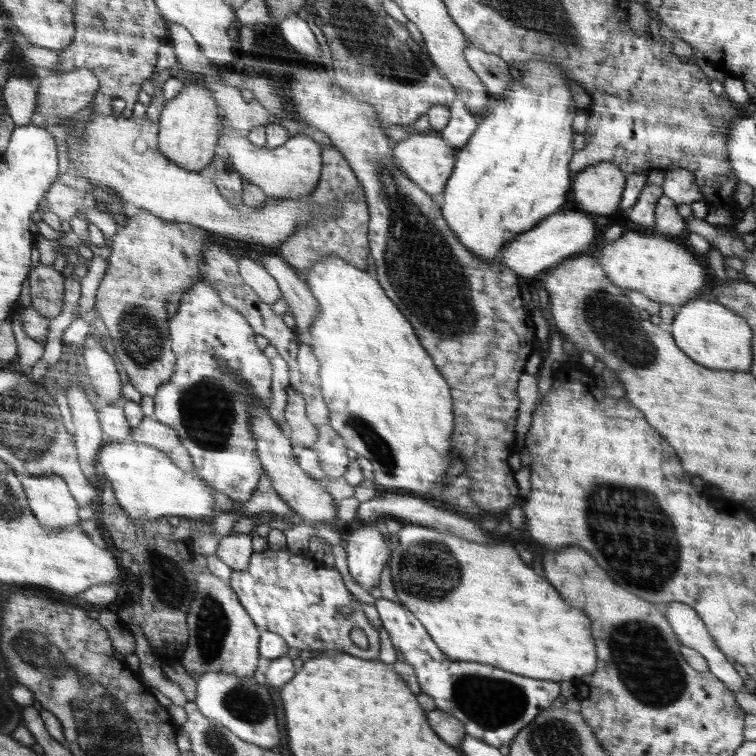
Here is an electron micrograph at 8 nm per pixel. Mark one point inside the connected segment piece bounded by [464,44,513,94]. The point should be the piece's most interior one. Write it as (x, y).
(494, 73)

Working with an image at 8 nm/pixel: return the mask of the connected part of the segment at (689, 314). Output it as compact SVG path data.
M698 297L684 304L677 310L669 331L678 348L706 368L748 372L752 366L753 332L750 325L740 315L728 310L728 307L722 306L712 297Z

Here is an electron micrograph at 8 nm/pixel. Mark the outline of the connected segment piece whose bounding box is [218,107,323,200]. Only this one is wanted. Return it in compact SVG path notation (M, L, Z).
M218 107L221 118L221 132L218 145L229 154L235 169L242 180L247 180L262 189L268 200L284 200L310 195L318 184L321 168L321 146L309 136L296 134L291 136L282 146L273 149L254 146L247 136L233 130L223 130L223 108Z

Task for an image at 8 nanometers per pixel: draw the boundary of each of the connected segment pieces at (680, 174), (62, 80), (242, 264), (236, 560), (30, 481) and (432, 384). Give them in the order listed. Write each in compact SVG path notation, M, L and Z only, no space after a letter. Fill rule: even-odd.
M686 169L666 170L666 177L662 186L663 194L672 199L674 203L692 204L702 198L702 193L695 183L695 176Z
M74 69L62 74L46 73L36 81L39 86L38 112L44 118L42 124L45 126L59 125L90 106L99 88L98 77L90 69Z
M241 258L237 265L243 281L256 292L262 302L272 304L282 298L276 279L260 262Z
M231 533L225 536L219 543L215 554L233 571L245 570L254 553L252 549L252 537L248 533Z
M21 475L28 503L39 522L47 530L62 530L80 524L79 504L67 486L67 481L56 475Z
M337 254L325 256L320 262L311 266L308 272L304 272L302 278L308 285L312 296L316 298L317 305L319 306L315 321L309 328L312 336L310 346L319 362L318 384L331 412L328 422L329 426L344 440L344 445L348 449L354 450L355 453L358 453L359 457L370 460L374 473L373 481L379 487L400 493L418 492L418 494L424 494L424 490L426 490L428 496L432 496L432 492L434 494L442 492L444 484L446 484L444 482L444 474L446 474L446 470L452 464L452 460L450 460L450 436L452 436L452 428L454 428L452 390L446 384L446 380L442 378L442 374L436 370L436 366L432 364L432 358L420 346L420 342L418 342L412 326L408 324L408 320L402 316L400 310L396 310L396 305L386 296L384 289L380 286L377 279L369 275L366 270L360 270L356 266L348 264Z

